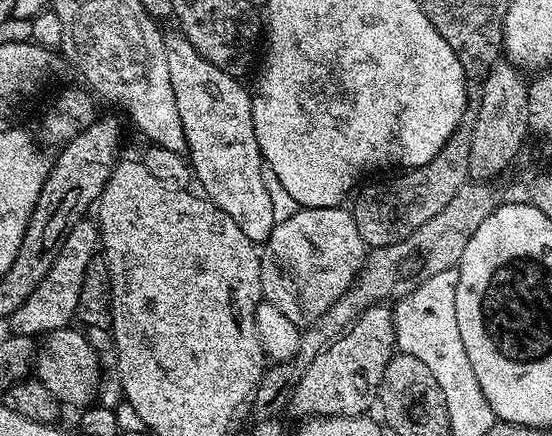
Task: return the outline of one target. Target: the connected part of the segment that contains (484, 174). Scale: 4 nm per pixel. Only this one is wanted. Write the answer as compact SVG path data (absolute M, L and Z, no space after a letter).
M501 59L484 80L478 107L478 123L474 123L474 140L470 143L469 178L474 181L491 182L492 177L504 173L512 165L512 160L520 153L524 137L529 136L526 99L528 81L525 74L511 61Z

